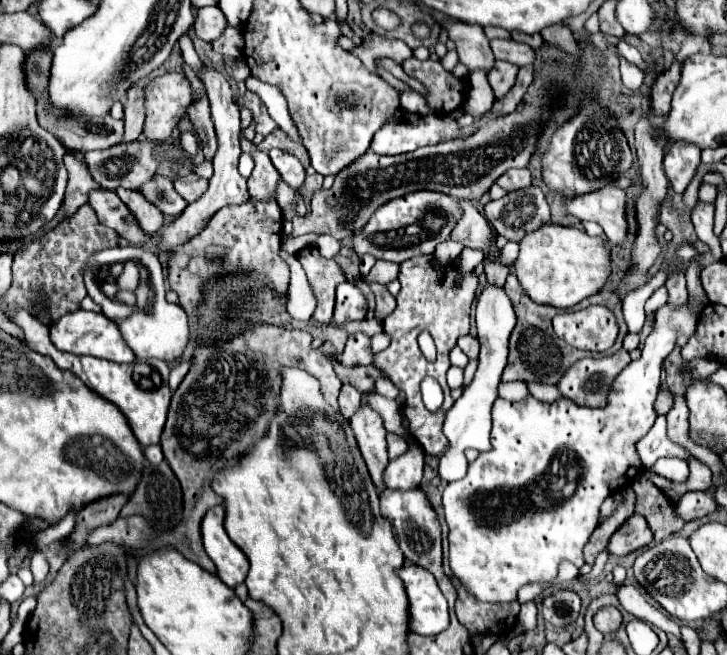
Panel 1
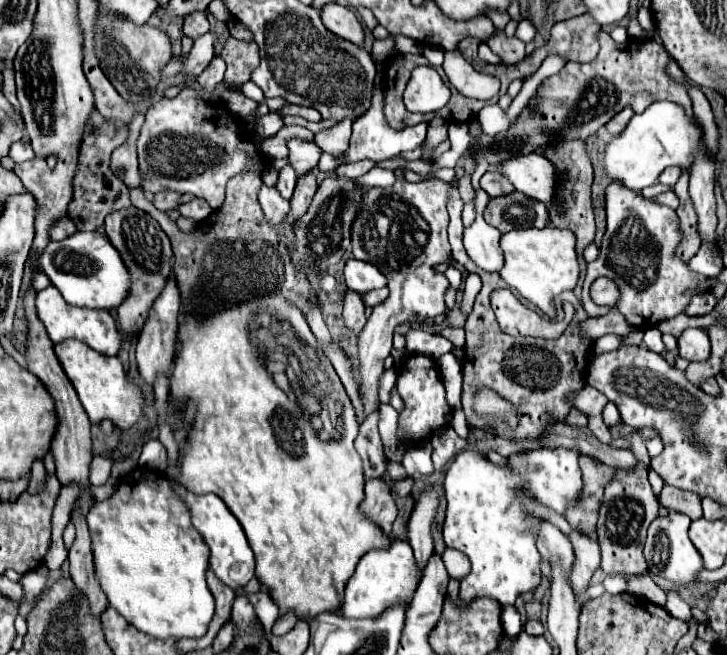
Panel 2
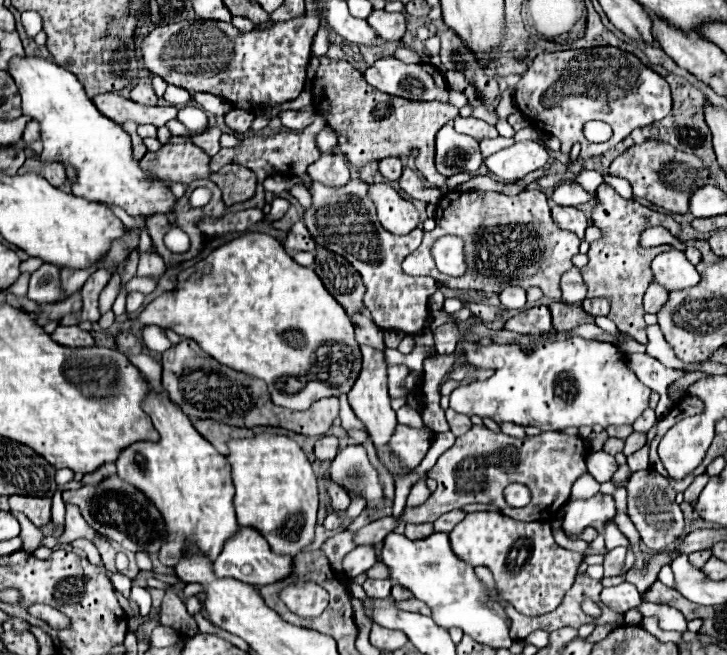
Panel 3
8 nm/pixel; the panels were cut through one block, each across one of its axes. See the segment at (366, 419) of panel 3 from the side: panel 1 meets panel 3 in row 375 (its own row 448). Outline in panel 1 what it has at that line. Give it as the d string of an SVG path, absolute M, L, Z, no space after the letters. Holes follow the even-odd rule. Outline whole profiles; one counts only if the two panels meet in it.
M362 400L356 414L350 418L354 436L358 440L360 452L366 460L366 466L370 470L372 482L378 490L384 490L382 474L388 466L388 454L386 454L386 430L382 416L366 402Z

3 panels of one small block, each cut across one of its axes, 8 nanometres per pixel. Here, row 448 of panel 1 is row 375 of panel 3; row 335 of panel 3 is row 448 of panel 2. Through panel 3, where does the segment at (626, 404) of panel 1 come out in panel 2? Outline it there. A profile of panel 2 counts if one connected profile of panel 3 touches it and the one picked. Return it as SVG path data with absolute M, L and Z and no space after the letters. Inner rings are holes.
M554 448L534 450L528 454L512 454L510 468L500 468L488 462L476 450L460 452L450 464L444 490L446 490L446 520L444 520L444 542L448 548L460 550L470 558L472 572L460 580L460 598L470 602L480 596L490 596L500 604L514 604L516 596L528 592L540 584L540 554L536 550L536 520L526 512L524 504L516 498L516 491L522 491L528 498L564 512L570 502L575 502L582 491L582 473L578 466L578 450Z

